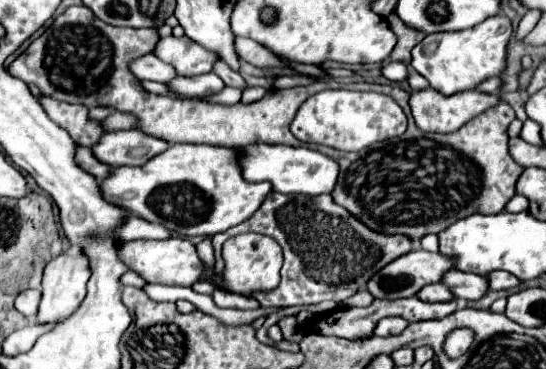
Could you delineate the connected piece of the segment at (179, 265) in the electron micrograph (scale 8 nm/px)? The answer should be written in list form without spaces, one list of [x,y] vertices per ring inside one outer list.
[[[171,236],[167,240],[131,240],[131,242],[123,242],[119,248],[119,260],[133,272],[137,272],[145,282],[153,282],[153,284],[175,284],[175,286],[193,286],[193,282],[197,278],[201,278],[203,274],[211,276],[219,286],[219,278],[215,276],[215,272],[205,272],[203,262],[197,256],[195,246],[181,236]]]

